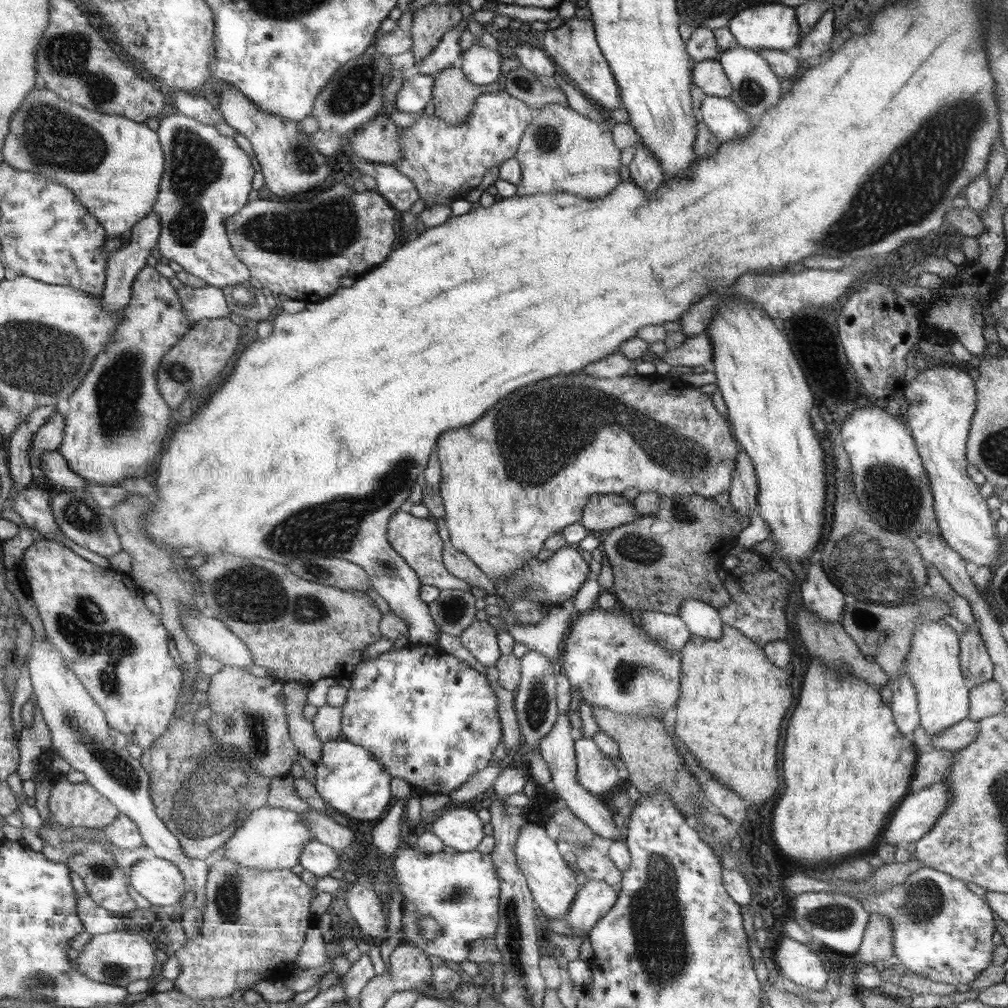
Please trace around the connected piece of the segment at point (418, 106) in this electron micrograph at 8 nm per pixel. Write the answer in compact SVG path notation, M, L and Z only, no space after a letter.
M416 73L410 77L404 77L396 92L396 110L408 112L408 114L420 114L434 98L434 77L422 76Z

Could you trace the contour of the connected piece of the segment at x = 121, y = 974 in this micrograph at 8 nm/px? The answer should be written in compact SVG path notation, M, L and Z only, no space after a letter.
M109 932L108 934L93 935L90 942L85 945L79 957L71 960L73 968L83 972L90 979L102 984L126 987L126 984L147 979L154 972L154 950L148 940L142 936L134 936L130 932Z

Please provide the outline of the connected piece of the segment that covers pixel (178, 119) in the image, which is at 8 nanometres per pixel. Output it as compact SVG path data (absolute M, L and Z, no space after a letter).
M178 110L166 113L158 122L158 134L162 134L162 150L165 151L165 172L162 176L162 194L154 202L154 214L161 222L161 231L157 242L158 250L168 260L177 262L184 272L190 272L204 280L207 285L219 289L229 284L246 282L252 276L250 269L232 250L226 234L226 219L236 214L248 202L252 190L254 168L250 156L238 148L236 141L222 136L214 126L189 118Z

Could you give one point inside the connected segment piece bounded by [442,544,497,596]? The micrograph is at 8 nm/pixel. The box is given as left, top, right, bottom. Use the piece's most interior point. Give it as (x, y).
(458, 564)

